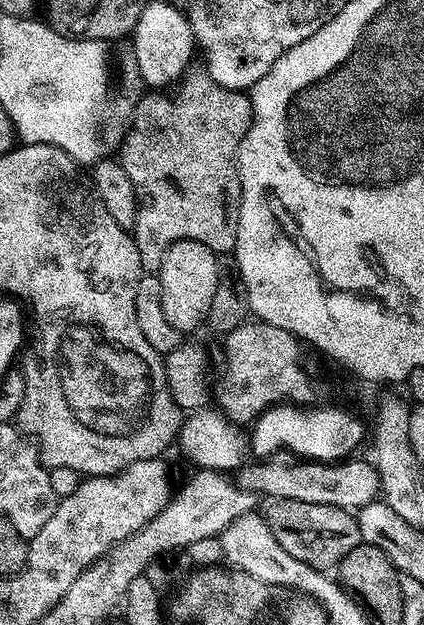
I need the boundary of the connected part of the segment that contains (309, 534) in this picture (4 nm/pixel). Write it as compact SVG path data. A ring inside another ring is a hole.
M287 498L271 501L269 505L271 505L270 511L265 511L264 517L268 528L272 528L272 536L276 536L276 540L280 540L280 548L284 548L284 552L296 556L296 560L304 560L304 564L308 564L312 568L323 572L333 571L338 562L344 560L344 556L348 556L348 552L352 552L352 548L363 545L358 519L349 510L341 510L328 504L304 504L304 500L288 500Z

